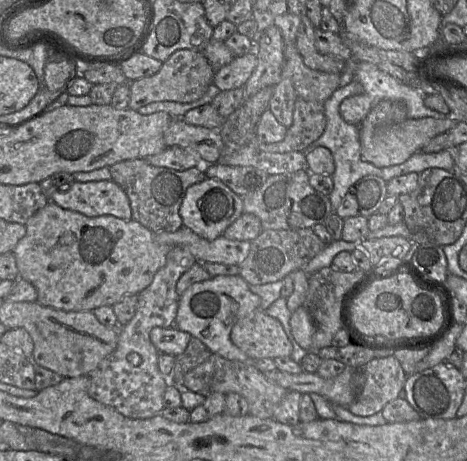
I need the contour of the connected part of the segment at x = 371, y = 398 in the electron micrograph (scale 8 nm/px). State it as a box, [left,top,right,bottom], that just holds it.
[348,355,407,416]

